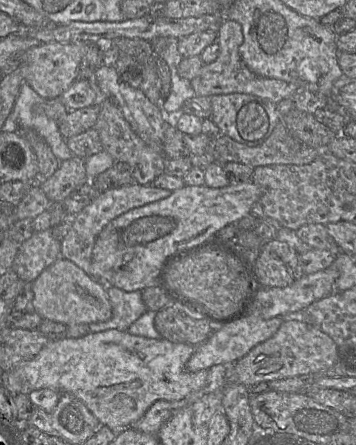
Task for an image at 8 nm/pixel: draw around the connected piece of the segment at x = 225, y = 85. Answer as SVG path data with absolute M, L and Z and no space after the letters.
M223 16L217 36L219 55L212 63L204 64L199 75L191 81L195 95L211 97L214 95L243 93L268 99L275 104L286 98L293 99L298 88L295 84L278 79L265 78L248 69L239 53L239 47L243 43L243 39L241 25Z

